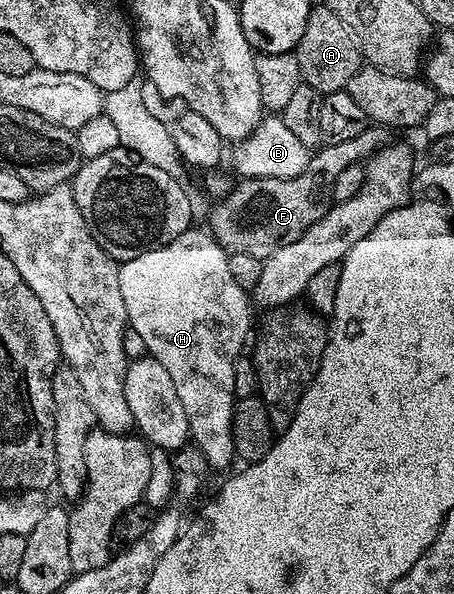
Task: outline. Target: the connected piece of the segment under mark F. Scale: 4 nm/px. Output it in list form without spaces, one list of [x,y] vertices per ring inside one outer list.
[[[367,124],[356,139],[344,143],[326,143],[311,156],[310,165],[295,178],[247,177],[239,180],[210,213],[208,232],[227,254],[243,253],[265,259],[280,247],[296,243],[312,223],[328,212],[332,204],[331,193],[336,179],[346,167],[365,162],[384,146],[391,144],[389,128]]]

